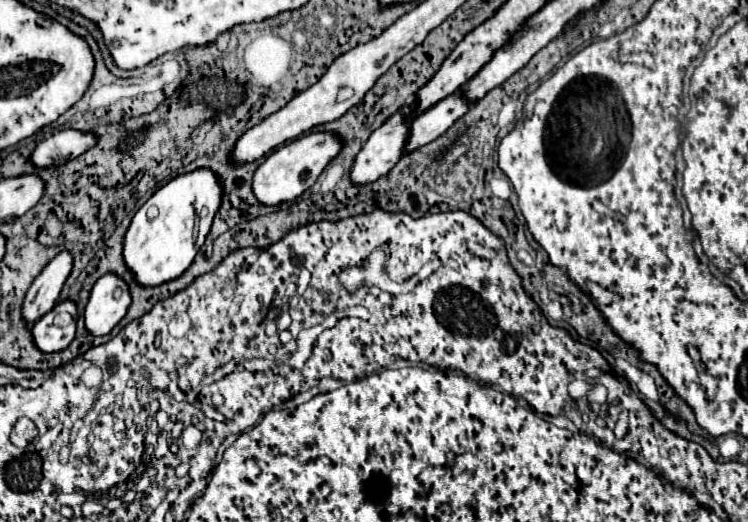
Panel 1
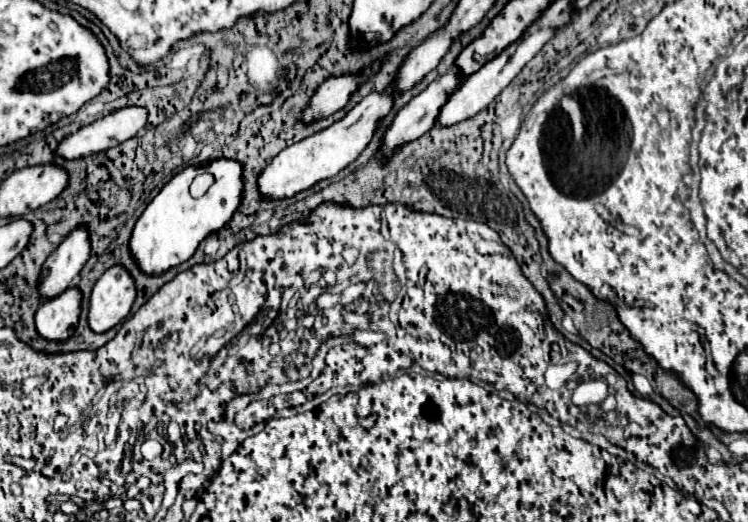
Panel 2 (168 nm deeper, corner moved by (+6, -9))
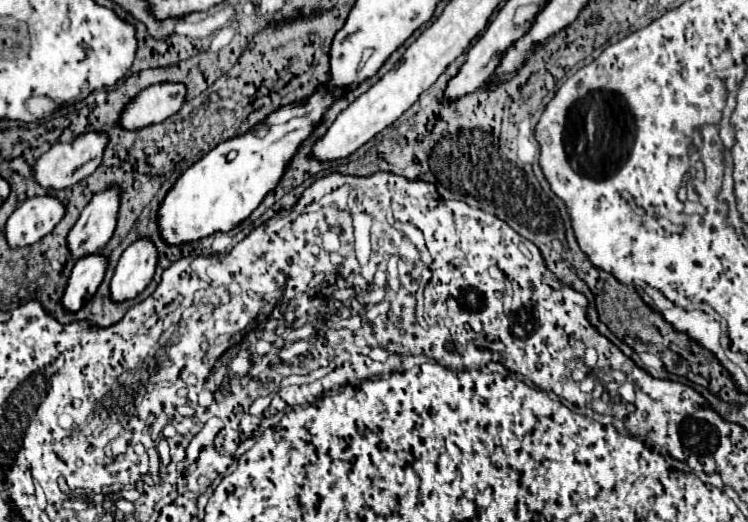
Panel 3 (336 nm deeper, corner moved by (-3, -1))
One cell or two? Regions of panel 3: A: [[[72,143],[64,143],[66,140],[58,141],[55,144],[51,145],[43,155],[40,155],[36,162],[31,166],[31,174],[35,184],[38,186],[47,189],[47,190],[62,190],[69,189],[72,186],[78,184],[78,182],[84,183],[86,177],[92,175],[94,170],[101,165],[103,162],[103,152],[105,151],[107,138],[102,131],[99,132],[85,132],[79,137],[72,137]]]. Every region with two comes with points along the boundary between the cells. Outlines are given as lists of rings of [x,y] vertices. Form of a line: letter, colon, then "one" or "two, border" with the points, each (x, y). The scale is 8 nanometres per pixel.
A: one

